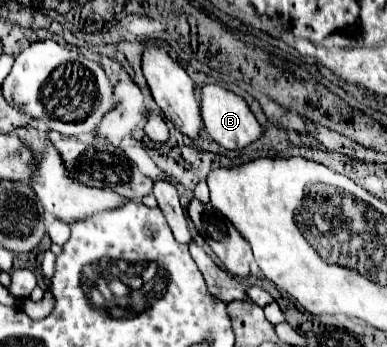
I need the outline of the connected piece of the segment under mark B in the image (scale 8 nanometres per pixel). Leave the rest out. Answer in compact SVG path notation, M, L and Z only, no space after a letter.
M204 84L200 88L200 116L202 116L202 122L208 130L208 134L212 136L212 140L216 140L226 150L246 148L248 144L252 144L254 140L258 140L262 136L262 126L258 124L256 116L252 114L250 106L246 104L246 100L234 92L224 90L218 84Z

